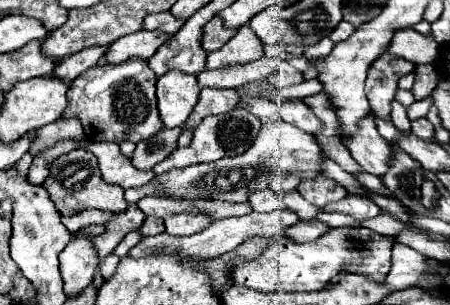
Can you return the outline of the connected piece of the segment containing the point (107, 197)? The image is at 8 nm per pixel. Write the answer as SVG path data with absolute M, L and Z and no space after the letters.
M74 149L70 153L54 159L50 163L50 175L42 185L44 185L44 189L48 189L48 195L52 197L56 209L62 215L68 215L68 213L74 215L74 213L84 211L88 207L104 209L104 211L114 209L114 213L124 211L128 207L128 203L124 201L124 189L102 181L100 171L98 171L98 159L86 149Z

